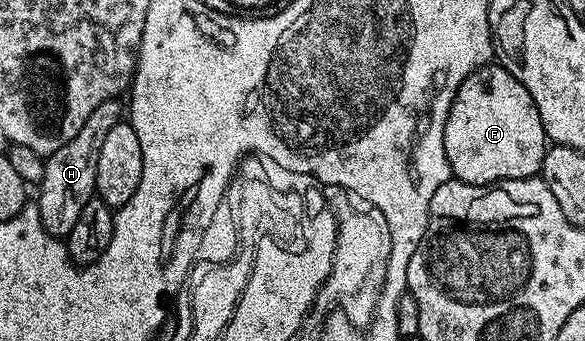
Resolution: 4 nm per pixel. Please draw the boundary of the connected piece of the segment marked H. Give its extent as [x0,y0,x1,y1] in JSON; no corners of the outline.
[34,99,122,238]

